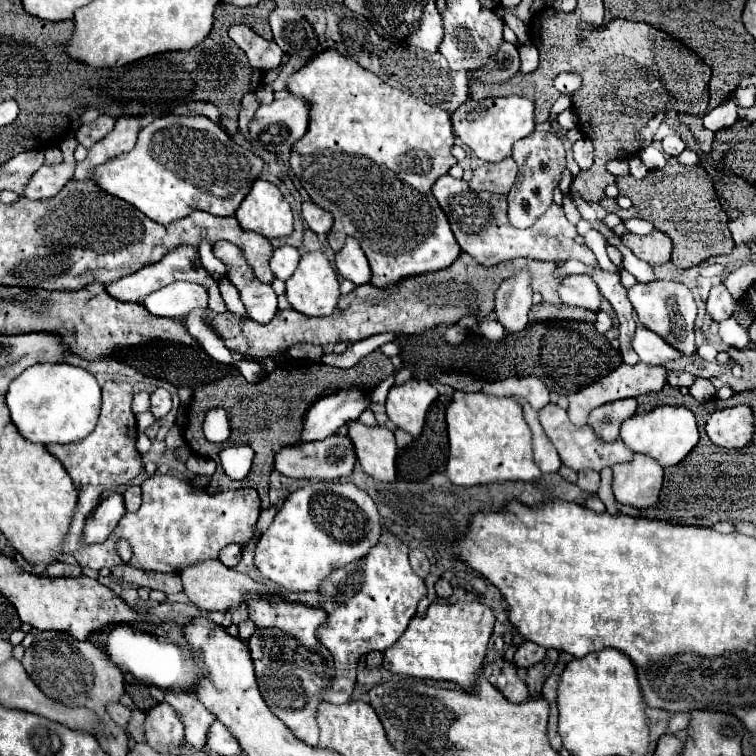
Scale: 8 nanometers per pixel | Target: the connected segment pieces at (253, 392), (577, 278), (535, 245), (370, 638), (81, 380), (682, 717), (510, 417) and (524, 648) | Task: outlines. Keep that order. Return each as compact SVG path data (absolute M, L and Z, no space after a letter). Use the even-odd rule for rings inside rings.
M377 349L377 351L369 353L367 357L363 357L351 369L339 369L339 367L331 367L325 363L305 363L305 365L295 365L295 367L293 365L277 367L275 371L265 373L257 383L245 381L243 375L229 375L229 377L223 377L209 385L199 387L189 405L189 413L187 413L189 421L183 429L183 437L185 437L187 445L191 447L191 451L199 457L213 459L215 463L219 463L219 453L225 447L249 445L255 451L253 467L243 481L233 481L223 471L217 471L211 477L205 491L215 495L215 493L221 493L227 489L253 487L253 489L257 489L257 493L261 497L261 509L267 509L271 505L271 501L267 497L267 489L269 489L267 485L269 485L269 475L273 471L273 459L275 459L277 451L281 451L287 445L295 445L299 441L299 435L303 429L303 419L305 419L303 415L309 411L309 407L323 395L329 395L329 393L335 393L341 389L355 387L361 391L373 391L393 371L395 371L395 367L391 365L389 357ZM217 407L225 409L227 417L231 419L229 421L231 437L223 443L209 443L203 435L203 419L205 419L207 411L217 409Z
M569 275L569 277L565 277L561 287L559 287L559 295L561 295L561 301L565 305L589 309L589 311L595 311L595 313L601 311L603 295L589 275Z
M443 175L441 179L437 179L437 183L433 185L433 195L439 201L441 209L445 211L459 247L481 265L489 267L519 257L555 263L563 263L569 259L577 259L587 265L595 263L593 253L575 243L575 225L567 221L563 209L557 203L551 203L549 209L535 221L533 227L515 229L507 219L505 195L471 191L467 187L467 181L453 179L451 175Z
M383 533L379 545L367 557L333 571L323 581L319 595L327 611L327 625L317 631L317 637L331 651L337 669L335 681L323 693L323 699L341 705L353 693L359 657L371 651L385 651L403 635L417 611L417 603L427 595L427 587L409 565L409 549L397 537Z
M41 363L11 381L5 401L21 437L45 447L49 443L67 445L85 439L95 429L101 407L101 387L95 377L81 367L69 363Z
M677 713L677 715L673 715L671 719L673 719L673 721L669 723L669 731L671 731L671 733L689 729L689 725L691 725L691 715L689 715L689 713Z
M457 391L447 407L447 433L447 477L457 487L473 487L495 481L533 483L541 477L541 469L533 463L531 429L523 419L521 407L511 397L489 397L483 393Z
M525 641L515 653L515 665L517 667L533 667L535 663L543 661L545 655L547 655L545 647L539 647L533 641Z

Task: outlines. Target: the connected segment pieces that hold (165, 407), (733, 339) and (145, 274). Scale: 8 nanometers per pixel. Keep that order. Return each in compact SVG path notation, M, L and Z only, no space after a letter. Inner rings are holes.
M159 387L153 395L151 395L151 413L161 419L163 415L167 415L171 411L171 393L163 387Z
M733 317L719 323L719 337L725 345L735 347L735 349L749 349L749 345L751 345L747 329L741 327Z
M187 245L177 247L177 251L167 253L165 259L161 259L159 263L149 265L149 267L143 267L143 269L139 269L139 271L133 273L133 275L125 275L125 277L121 277L119 281L113 281L113 283L105 285L105 289L107 289L107 293L109 293L113 299L119 299L119 301L137 301L137 303L139 303L139 299L143 299L143 297L149 295L151 291L157 291L157 289L161 289L161 287L165 287L165 285L169 285L169 283L181 279L181 281L201 283L201 285L209 291L209 307L211 307L215 313L227 313L227 307L225 307L223 297L221 297L221 293L219 293L217 281L215 281L205 269L193 265L193 257L195 257L195 255L197 255L197 251L195 251L193 247L187 247Z

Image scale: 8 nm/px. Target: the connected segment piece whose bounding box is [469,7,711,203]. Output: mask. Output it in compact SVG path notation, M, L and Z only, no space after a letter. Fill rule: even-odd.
M545 7L531 19L529 37L541 55L535 71L515 75L505 83L481 83L469 77L469 95L473 99L501 95L527 97L535 103L535 121L543 123L547 121L549 105L559 97L559 91L553 87L555 73L577 73L581 87L571 95L573 111L579 117L581 133L593 141L595 161L589 169L579 171L571 183L571 193L587 203L599 203L605 197L605 187L615 183L615 175L605 165L611 159L633 157L637 151L637 131L659 111L671 109L689 115L703 115L707 111L711 69L681 41L651 25L613 19L599 29L567 31L561 25L561 13Z

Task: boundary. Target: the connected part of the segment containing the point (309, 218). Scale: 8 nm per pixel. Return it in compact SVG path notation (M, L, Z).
M303 201L301 213L303 213L303 219L307 221L307 225L313 233L327 233L331 229L333 219L331 219L329 211L325 211L323 207L317 207L317 203Z

